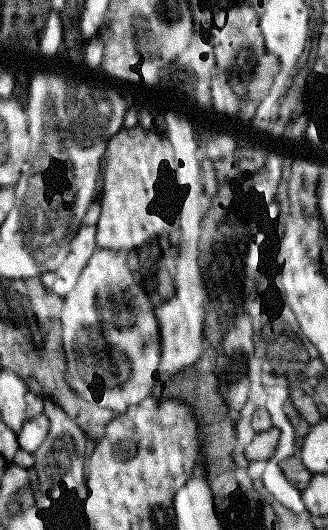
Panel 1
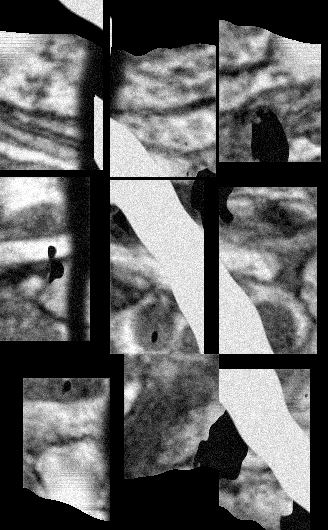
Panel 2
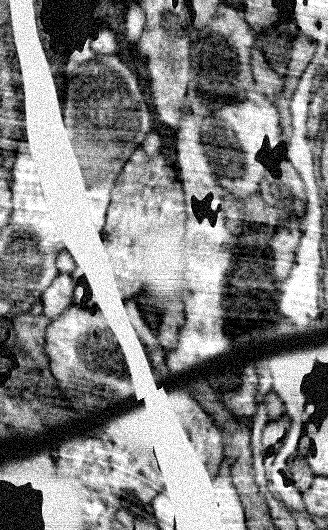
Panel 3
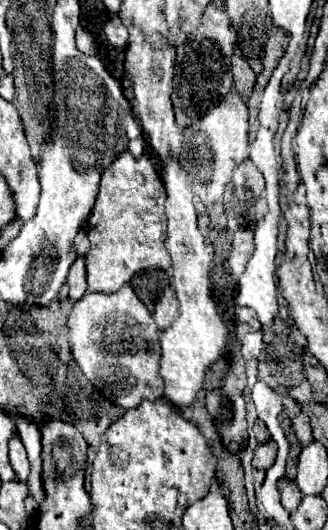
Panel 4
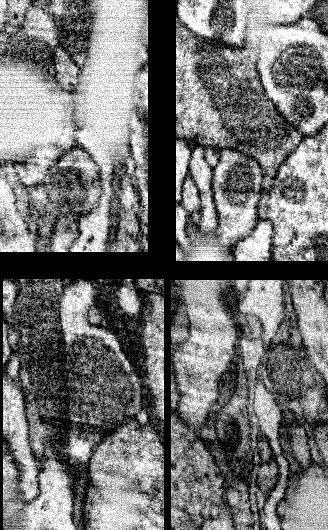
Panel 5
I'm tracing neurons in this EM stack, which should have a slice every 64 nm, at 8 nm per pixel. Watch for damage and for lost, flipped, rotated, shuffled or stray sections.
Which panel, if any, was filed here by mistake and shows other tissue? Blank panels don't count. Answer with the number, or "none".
none

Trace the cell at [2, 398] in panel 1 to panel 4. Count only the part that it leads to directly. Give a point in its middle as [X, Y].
[18, 452]

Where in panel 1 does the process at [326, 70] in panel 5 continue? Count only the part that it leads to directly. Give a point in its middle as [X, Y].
[107, 339]

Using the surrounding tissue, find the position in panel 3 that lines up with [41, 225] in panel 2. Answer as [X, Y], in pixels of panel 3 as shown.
[215, 145]

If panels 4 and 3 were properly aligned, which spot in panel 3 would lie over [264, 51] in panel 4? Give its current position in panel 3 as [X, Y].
[292, 58]

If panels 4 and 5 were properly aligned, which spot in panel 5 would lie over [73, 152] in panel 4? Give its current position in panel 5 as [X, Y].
[72, 430]

